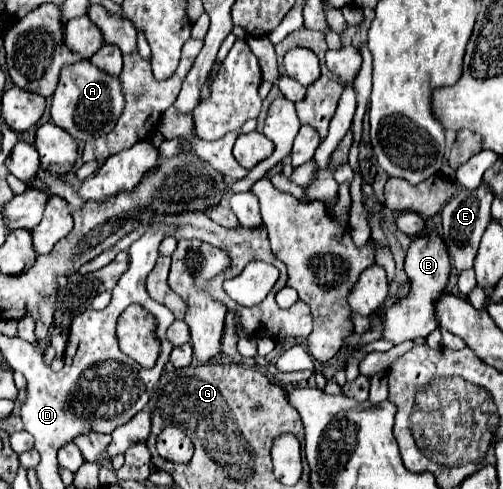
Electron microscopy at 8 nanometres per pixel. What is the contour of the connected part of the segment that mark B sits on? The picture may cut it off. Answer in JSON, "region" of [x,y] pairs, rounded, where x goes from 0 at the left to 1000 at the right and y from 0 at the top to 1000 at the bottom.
{"region":[[[857,474],[853,483],[825,487],[809,511],[805,556],[813,564],[813,601],[805,609],[797,609],[789,622],[781,622],[765,642],[761,691],[777,695],[785,703],[797,703],[805,695],[821,695],[833,687],[845,691],[845,687],[853,687],[853,679],[873,671],[869,646],[865,646],[865,618],[877,601],[889,597],[885,585],[889,585],[889,573],[897,560],[897,536],[893,536],[885,495],[865,474]]]}

